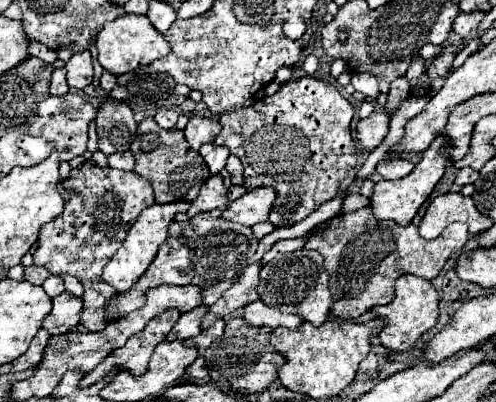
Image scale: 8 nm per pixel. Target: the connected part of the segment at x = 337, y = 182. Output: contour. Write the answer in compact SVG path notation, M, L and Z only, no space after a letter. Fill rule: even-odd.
M305 76L305 78L297 78L297 80L285 82L273 96L261 98L261 100L257 100L253 106L241 106L241 108L235 108L235 110L231 110L231 112L225 112L225 114L219 118L219 122L221 122L223 128L221 128L221 132L217 134L215 144L217 144L217 146L227 146L227 148L231 150L231 154L235 154L235 156L243 162L243 168L245 168L245 184L243 184L243 186L245 186L247 190L255 190L257 186L269 186L269 188L273 188L273 190L277 192L277 200L273 202L273 208L271 208L271 214L269 214L269 222L271 222L275 228L285 228L285 226L293 226L293 224L305 220L305 218L307 218L311 212L315 212L321 204L325 204L325 202L331 200L331 198L335 198L335 196L339 194L341 182L353 174L353 170L355 170L355 166L357 166L357 158L355 158L357 148L355 148L355 142L353 142L353 138L351 138L351 118L353 118L353 114L355 114L353 104L351 104L333 84L327 84L327 82L323 82L323 80Z

